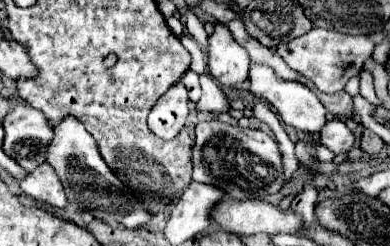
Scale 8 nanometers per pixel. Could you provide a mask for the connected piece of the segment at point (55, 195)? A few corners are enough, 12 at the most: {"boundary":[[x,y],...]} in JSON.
{"boundary":[[45,164],[21,180],[33,200],[67,204],[55,170]]}

